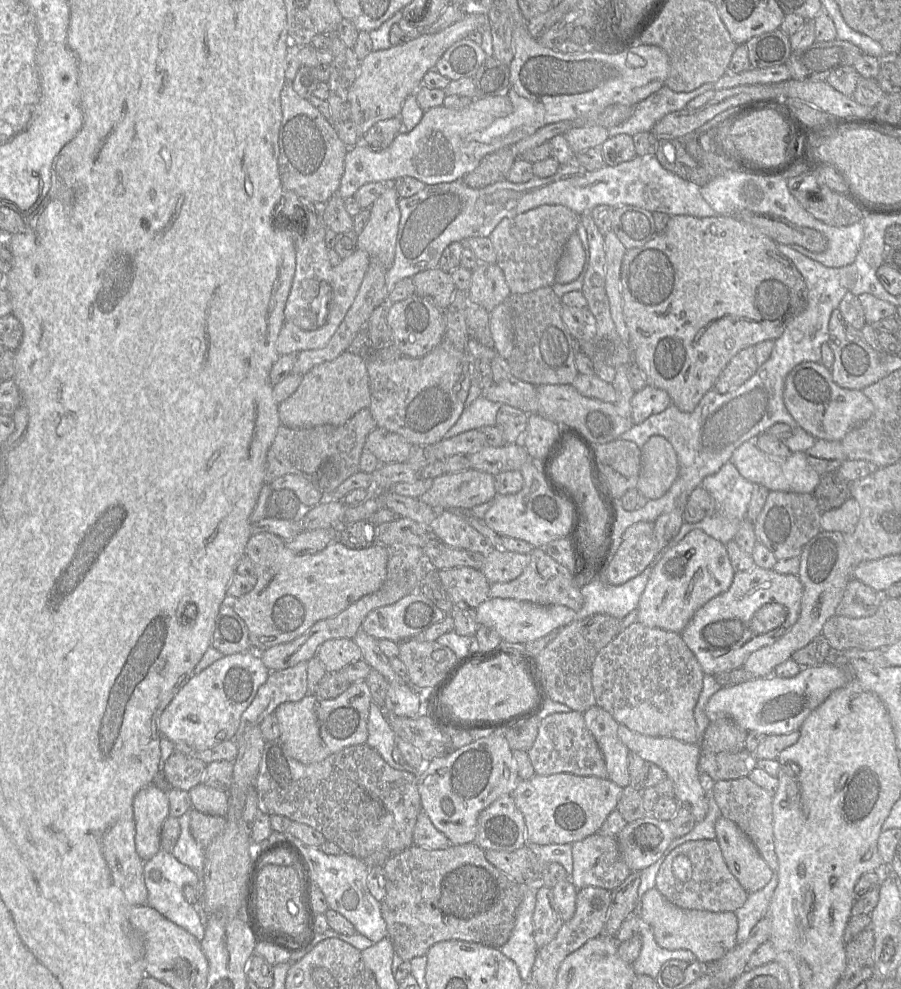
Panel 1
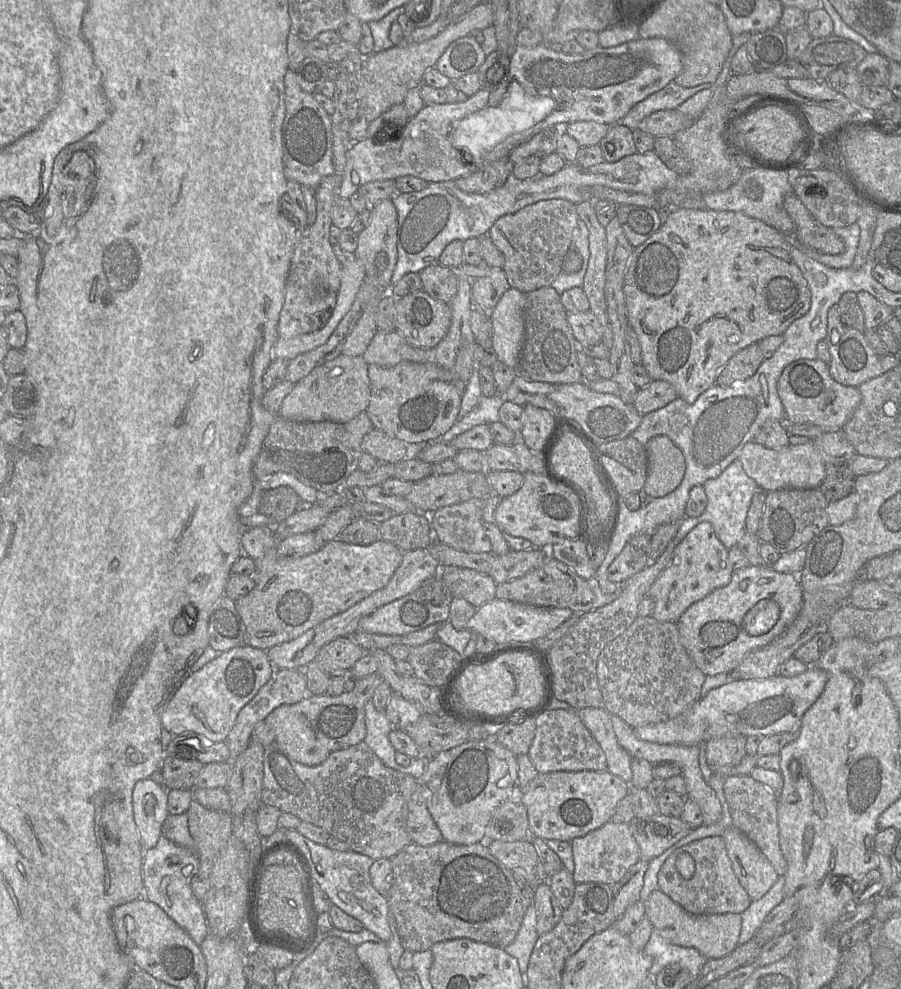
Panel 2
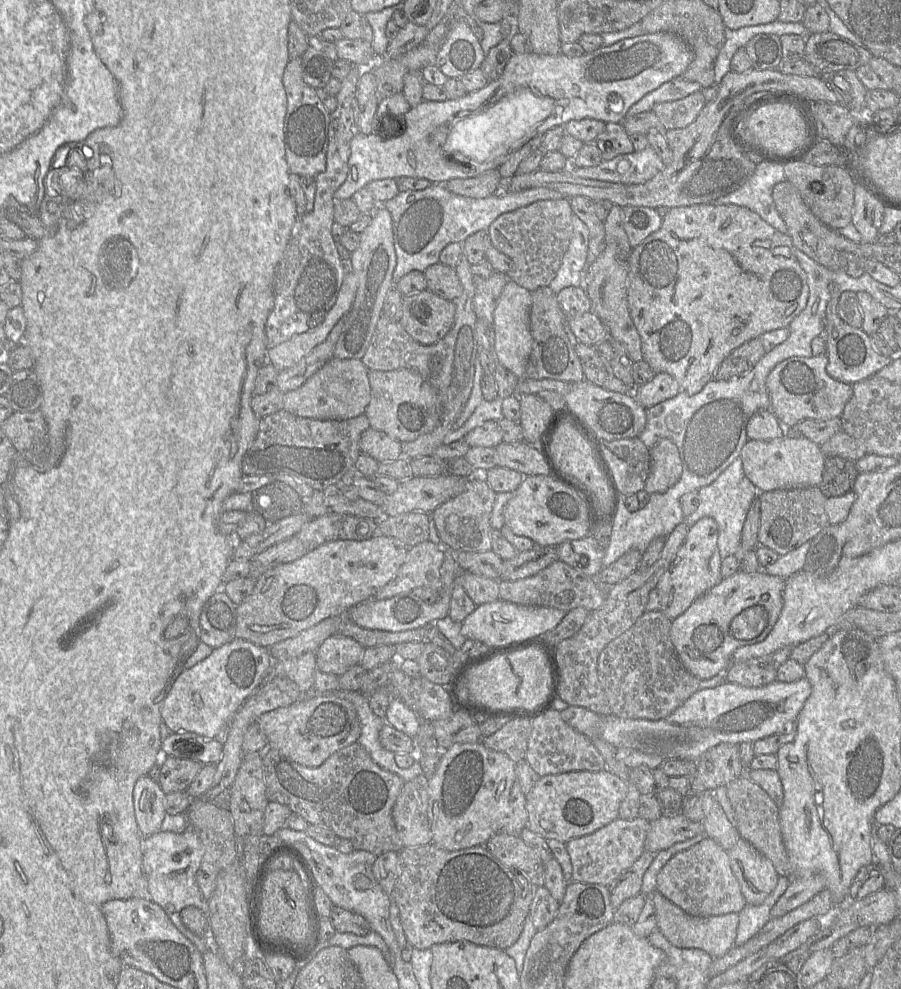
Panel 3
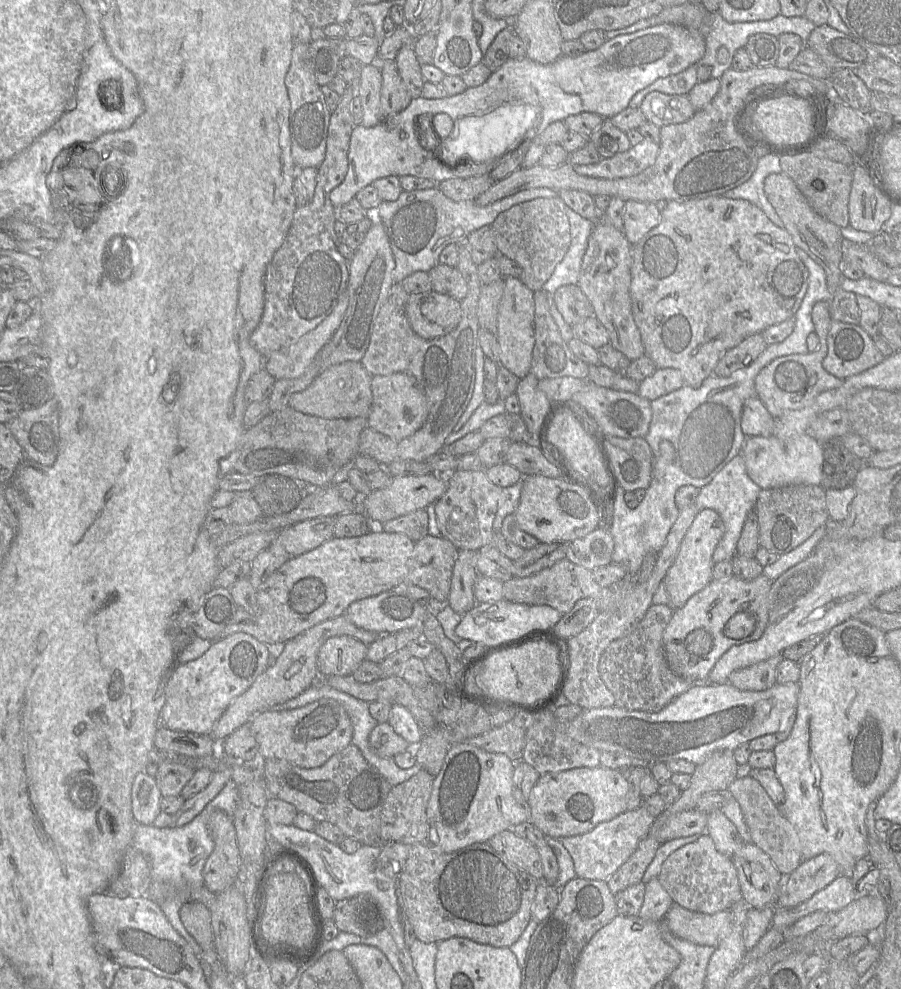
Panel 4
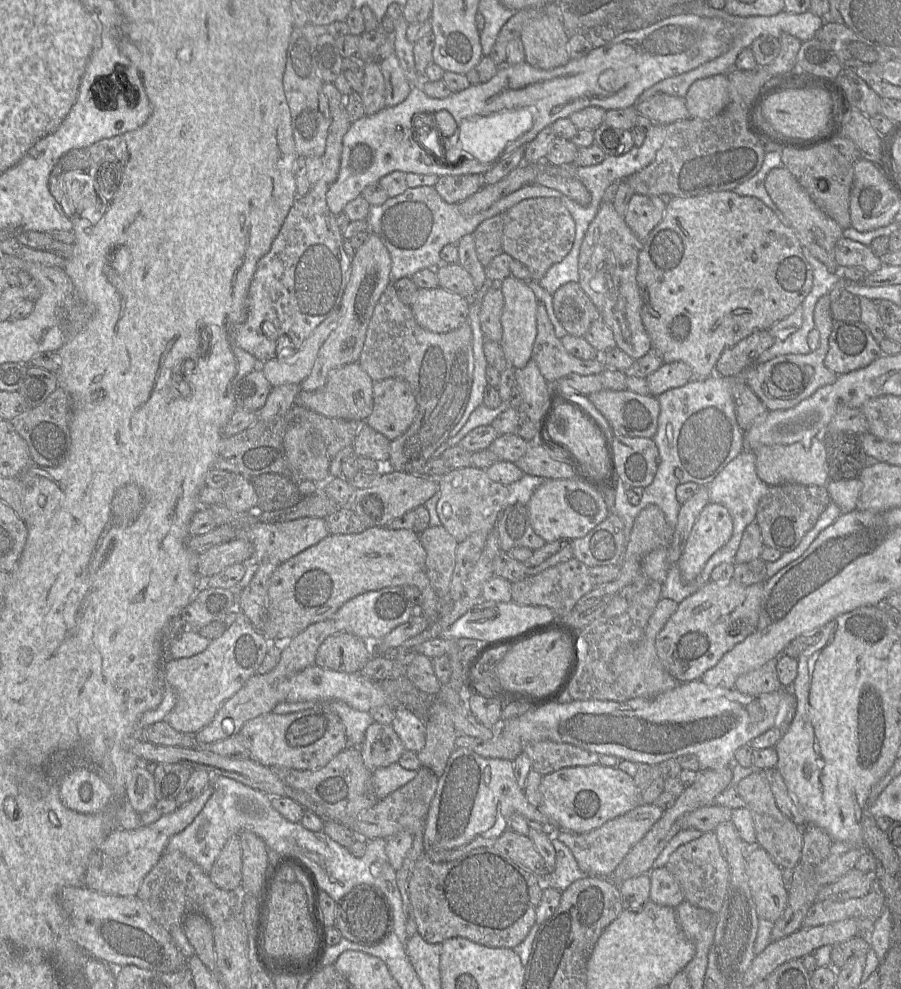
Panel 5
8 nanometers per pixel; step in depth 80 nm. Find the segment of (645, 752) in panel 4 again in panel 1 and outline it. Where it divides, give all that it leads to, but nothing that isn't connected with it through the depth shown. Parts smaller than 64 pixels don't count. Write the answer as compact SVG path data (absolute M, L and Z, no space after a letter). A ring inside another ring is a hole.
M825 661L804 667L794 677L781 678L772 674L739 684L722 687L706 705L710 721L729 717L741 728L765 735L783 735L799 730L807 716L821 705L835 690L845 686L850 679L846 667Z

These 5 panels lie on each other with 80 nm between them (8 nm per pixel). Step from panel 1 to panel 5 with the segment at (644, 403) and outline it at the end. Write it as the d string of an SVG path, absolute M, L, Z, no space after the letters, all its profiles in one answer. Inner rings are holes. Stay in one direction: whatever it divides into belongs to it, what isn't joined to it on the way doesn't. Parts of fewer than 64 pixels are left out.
M682 361L663 363L646 377L649 394L655 397L669 389L684 386L692 379L690 366Z

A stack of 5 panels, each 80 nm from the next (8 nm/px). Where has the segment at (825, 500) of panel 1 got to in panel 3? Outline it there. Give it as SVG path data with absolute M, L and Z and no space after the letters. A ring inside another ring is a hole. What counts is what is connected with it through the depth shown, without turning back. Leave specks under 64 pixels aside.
M826 455L819 489L826 498L842 496L854 489L858 475L855 461Z

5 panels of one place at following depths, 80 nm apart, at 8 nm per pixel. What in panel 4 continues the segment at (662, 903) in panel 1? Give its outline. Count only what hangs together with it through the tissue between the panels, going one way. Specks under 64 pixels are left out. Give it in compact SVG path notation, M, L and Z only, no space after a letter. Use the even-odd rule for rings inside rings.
M673 903L661 922L677 937L716 948L731 930L732 914L729 910L705 914Z

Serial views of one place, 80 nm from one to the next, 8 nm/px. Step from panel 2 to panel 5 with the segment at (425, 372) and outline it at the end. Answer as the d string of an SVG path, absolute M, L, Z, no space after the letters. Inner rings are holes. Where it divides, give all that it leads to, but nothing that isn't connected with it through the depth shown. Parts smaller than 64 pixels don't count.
M386 378L373 383L373 410L366 424L390 441L403 435L417 414L417 402L408 383L398 378Z

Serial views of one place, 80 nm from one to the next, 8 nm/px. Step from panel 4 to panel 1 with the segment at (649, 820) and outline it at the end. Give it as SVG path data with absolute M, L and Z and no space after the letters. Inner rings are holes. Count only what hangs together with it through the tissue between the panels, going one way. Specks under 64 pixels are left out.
M599 833L572 843L572 860L570 879L577 889L596 886L611 891L632 872L621 857L616 837Z

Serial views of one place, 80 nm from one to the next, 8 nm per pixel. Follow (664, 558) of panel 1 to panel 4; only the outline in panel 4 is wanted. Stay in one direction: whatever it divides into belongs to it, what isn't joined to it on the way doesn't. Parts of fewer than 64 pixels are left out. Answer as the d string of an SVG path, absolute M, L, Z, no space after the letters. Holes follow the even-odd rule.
M705 508L698 512L680 545L673 564L663 579L669 596L669 605L673 610L683 607L691 596L713 580L712 556L723 534L724 523L715 510Z

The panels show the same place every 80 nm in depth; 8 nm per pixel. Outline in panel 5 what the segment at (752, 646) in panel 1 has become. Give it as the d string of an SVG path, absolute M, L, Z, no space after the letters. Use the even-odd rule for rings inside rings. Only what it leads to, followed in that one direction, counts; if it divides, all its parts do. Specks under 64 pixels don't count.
M733 579L725 583L709 581L678 603L655 642L657 655L666 671L680 683L700 680L726 652L756 630L763 591L762 582L746 586ZM736 620L743 621L743 627L731 632L731 624Z

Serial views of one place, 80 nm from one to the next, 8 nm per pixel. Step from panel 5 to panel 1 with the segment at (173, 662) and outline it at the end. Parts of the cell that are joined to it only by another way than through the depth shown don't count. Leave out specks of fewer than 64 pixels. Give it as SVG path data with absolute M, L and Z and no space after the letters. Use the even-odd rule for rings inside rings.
M252 650L226 655L191 677L178 691L159 718L159 732L175 746L176 752L191 754L233 740L240 718L253 701L270 671Z

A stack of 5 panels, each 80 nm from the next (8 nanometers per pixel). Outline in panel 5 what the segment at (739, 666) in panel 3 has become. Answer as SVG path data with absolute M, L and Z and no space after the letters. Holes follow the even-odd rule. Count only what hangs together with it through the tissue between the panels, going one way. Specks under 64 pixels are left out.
M773 658L761 667L739 676L734 688L747 695L760 695L783 688L777 676L777 659Z

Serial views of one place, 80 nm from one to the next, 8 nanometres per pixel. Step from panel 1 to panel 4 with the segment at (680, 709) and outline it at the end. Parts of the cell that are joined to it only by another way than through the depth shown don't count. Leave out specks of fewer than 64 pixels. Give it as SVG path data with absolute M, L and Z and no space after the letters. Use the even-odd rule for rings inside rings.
M651 605L643 619L628 635L612 641L600 657L601 679L615 698L615 706L626 710L658 712L694 684L674 674L663 648L663 632L674 610L670 605Z

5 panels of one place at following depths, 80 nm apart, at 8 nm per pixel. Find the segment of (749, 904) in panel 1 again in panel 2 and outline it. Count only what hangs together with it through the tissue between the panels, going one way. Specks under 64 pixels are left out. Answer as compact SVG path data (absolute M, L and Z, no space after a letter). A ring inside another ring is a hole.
M780 875L776 883L759 900L752 901L749 907L740 913L742 918L738 944L742 945L753 938L770 911L784 898L785 876Z

